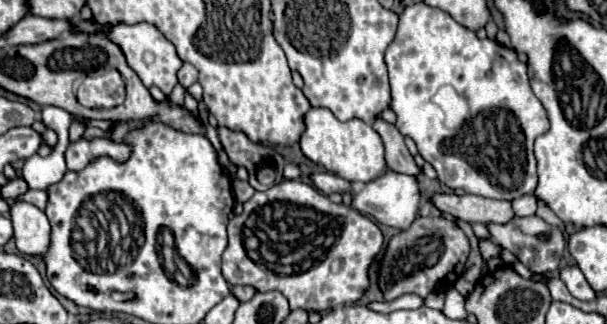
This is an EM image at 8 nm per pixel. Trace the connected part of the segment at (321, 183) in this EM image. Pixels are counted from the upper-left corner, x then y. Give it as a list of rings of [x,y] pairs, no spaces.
[[[322,172],[322,174],[314,174],[312,176],[316,188],[324,194],[332,194],[332,192],[338,192],[338,194],[346,194],[350,192],[352,194],[352,184],[336,174],[330,174],[330,172]]]

